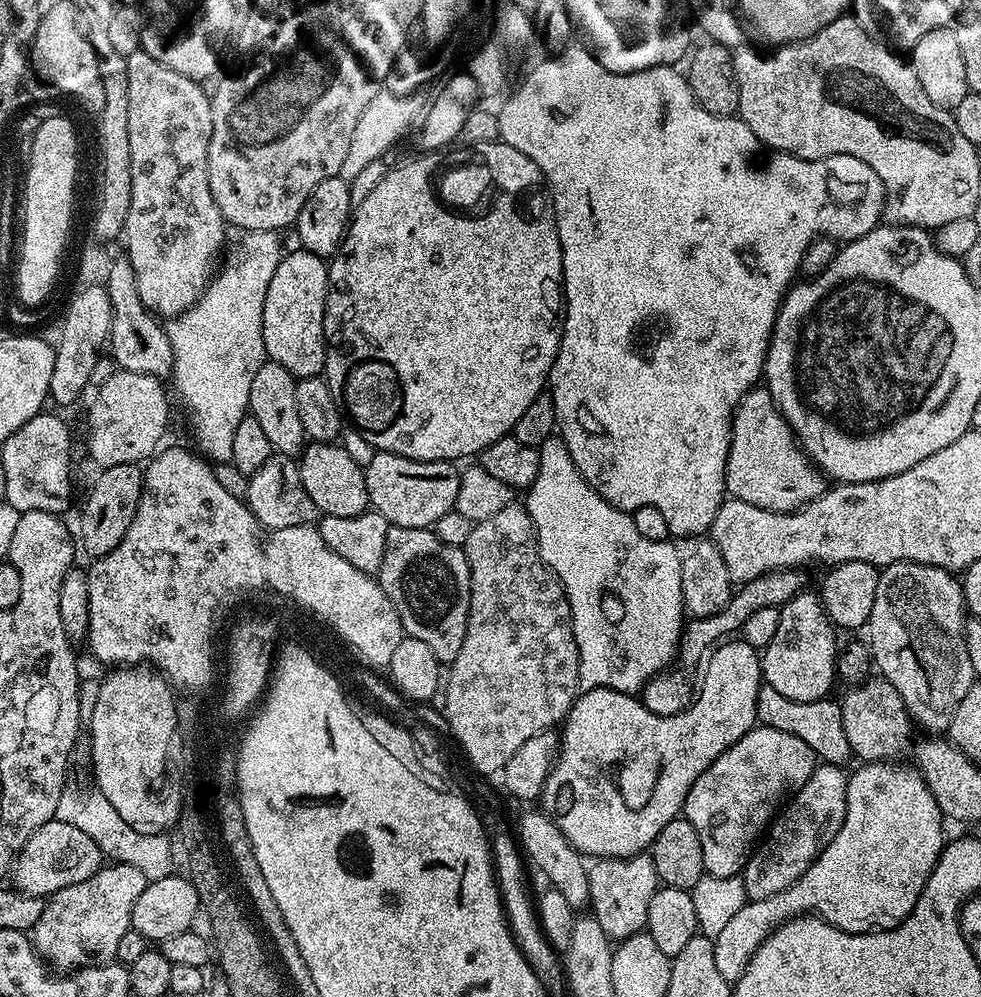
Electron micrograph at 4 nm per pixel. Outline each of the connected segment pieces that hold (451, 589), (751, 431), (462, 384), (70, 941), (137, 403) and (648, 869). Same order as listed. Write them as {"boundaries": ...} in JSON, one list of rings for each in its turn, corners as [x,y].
{"boundaries":[[[[389,527],[378,579],[382,590],[398,610],[398,618],[405,633],[418,638],[418,642],[426,642],[426,646],[434,650],[434,658],[438,658],[441,665],[451,665],[452,660],[458,658],[458,650],[462,650],[470,614],[470,566],[466,562],[463,547],[448,545],[436,536],[432,528]]],[[[767,387],[744,393],[732,416],[732,437],[724,487],[734,500],[771,512],[799,512],[826,491],[826,477],[800,447],[796,435],[776,408]]],[[[491,144],[460,146],[457,152],[452,152],[453,150],[429,151],[427,154],[418,155],[420,157],[417,160],[408,160],[405,164],[398,165],[397,168],[389,167],[385,171],[382,182],[378,182],[378,186],[374,186],[374,190],[370,190],[367,200],[355,205],[348,232],[340,244],[340,250],[331,257],[328,264],[328,301],[324,315],[324,370],[322,373],[324,379],[327,380],[331,388],[340,390],[348,372],[356,364],[366,360],[380,360],[382,363],[388,363],[397,372],[397,378],[399,378],[403,388],[403,403],[406,405],[407,414],[401,414],[388,429],[367,433],[368,441],[378,452],[393,452],[402,458],[414,458],[422,462],[430,462],[431,460],[460,462],[463,456],[479,457],[484,448],[490,446],[490,442],[498,442],[498,438],[511,433],[512,427],[518,422],[518,418],[522,418],[526,406],[530,406],[530,402],[534,402],[534,398],[539,392],[545,391],[546,385],[549,383],[552,363],[555,362],[560,349],[560,335],[564,333],[564,267],[562,266],[562,246],[556,229],[556,215],[552,209],[551,195],[546,191],[545,178],[539,166],[530,158],[526,158],[526,154],[522,154],[522,150],[514,150],[514,146],[509,144],[503,145],[504,156],[499,156],[495,152],[496,150]]],[[[112,862],[100,867],[86,882],[58,890],[45,903],[38,922],[30,930],[40,959],[56,970],[75,970],[99,960],[111,961],[118,950],[118,938],[132,927],[134,902],[138,902],[138,894],[142,894],[148,881],[142,870]]],[[[114,372],[101,382],[88,408],[88,452],[100,468],[147,461],[161,447],[160,439],[168,428],[168,396],[160,385],[161,377]]],[[[651,855],[593,859],[588,864],[588,881],[590,915],[596,919],[598,926],[602,926],[602,930],[606,930],[609,940],[619,942],[647,929],[650,898],[654,898],[658,887]]]]}

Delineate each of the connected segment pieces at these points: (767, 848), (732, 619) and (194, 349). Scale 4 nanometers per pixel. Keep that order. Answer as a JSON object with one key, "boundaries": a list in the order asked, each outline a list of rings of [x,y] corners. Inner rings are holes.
{"boundaries":[[[[817,763],[808,781],[783,805],[782,811],[773,819],[763,839],[755,845],[752,855],[744,866],[742,875],[749,900],[765,900],[789,888],[812,865],[816,855],[831,842],[834,834],[838,834],[842,826],[842,818],[846,818],[849,773],[844,771],[845,769],[839,764]]],[[[781,568],[778,572],[767,572],[750,582],[739,585],[733,591],[730,602],[718,614],[709,616],[697,616],[687,621],[686,627],[680,633],[680,646],[678,649],[679,663],[692,668],[700,659],[705,659],[706,653],[715,648],[725,638],[739,633],[744,627],[746,618],[758,610],[767,608],[780,608],[790,598],[794,598],[805,587],[803,571],[794,568]],[[705,651],[705,652],[704,652]]],[[[245,232],[239,238],[244,247],[240,257],[213,275],[193,308],[171,317],[166,324],[173,351],[170,380],[176,383],[176,392],[192,415],[192,428],[205,448],[203,451],[216,462],[232,459],[234,433],[248,412],[250,382],[254,382],[258,366],[266,359],[266,290],[270,290],[270,278],[274,278],[282,255],[280,232]]]]}

